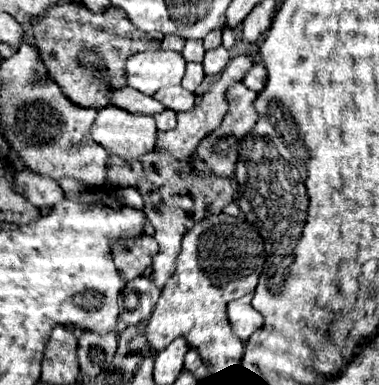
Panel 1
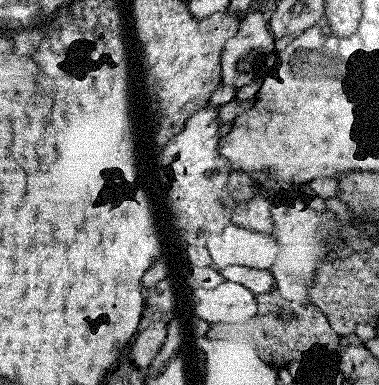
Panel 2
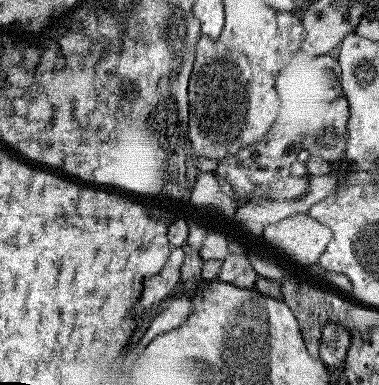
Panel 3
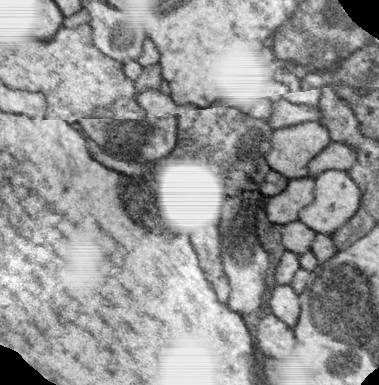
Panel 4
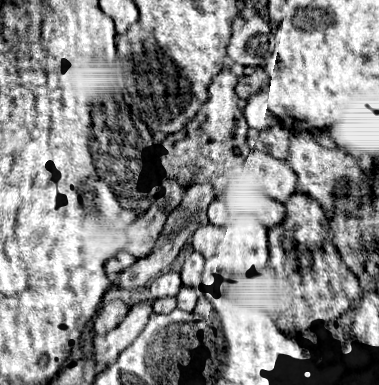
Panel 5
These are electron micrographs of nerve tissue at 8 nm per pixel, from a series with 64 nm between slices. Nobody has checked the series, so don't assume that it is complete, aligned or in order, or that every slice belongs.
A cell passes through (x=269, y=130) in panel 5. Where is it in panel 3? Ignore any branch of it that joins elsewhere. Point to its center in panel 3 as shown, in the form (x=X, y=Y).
(x=291, y=189)

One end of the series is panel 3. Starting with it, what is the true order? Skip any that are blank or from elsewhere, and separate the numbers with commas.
3, 1, 5, 2, 4

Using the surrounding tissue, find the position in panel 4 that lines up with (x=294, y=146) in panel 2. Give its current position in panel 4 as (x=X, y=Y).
(x=221, y=52)

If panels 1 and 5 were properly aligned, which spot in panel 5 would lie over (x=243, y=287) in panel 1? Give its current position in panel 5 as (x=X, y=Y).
(x=127, y=41)

